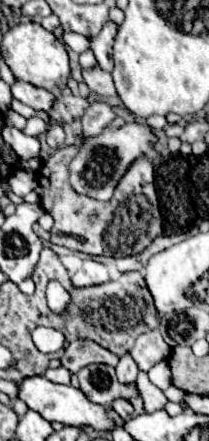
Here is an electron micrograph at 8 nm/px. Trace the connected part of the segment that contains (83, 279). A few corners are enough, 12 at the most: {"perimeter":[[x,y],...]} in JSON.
{"perimeter":[[83,261],[71,277],[73,287],[91,287],[109,281],[103,263]]}

